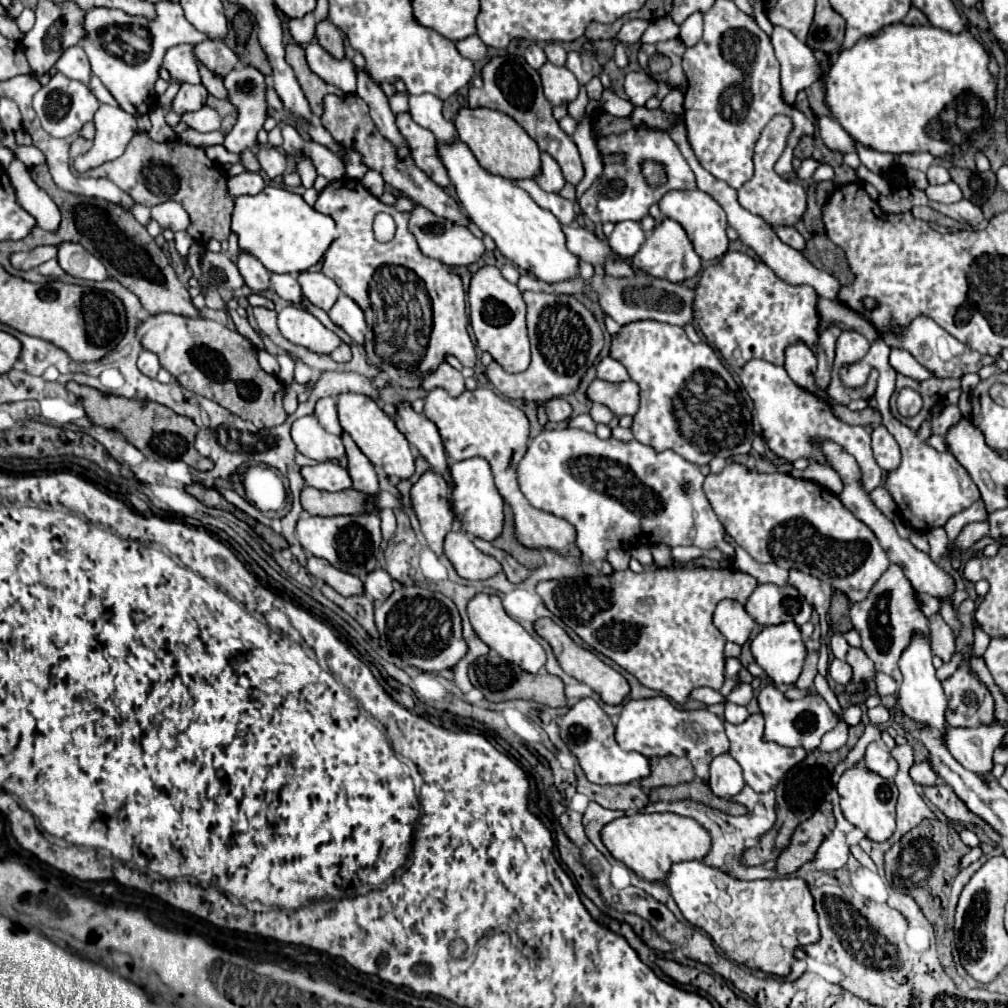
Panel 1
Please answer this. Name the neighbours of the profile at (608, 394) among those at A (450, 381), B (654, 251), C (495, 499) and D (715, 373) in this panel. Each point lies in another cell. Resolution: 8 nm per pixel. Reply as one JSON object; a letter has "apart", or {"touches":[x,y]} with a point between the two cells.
{"A":"apart","B":"apart","C":"apart","D":{"touches":[639,394]}}

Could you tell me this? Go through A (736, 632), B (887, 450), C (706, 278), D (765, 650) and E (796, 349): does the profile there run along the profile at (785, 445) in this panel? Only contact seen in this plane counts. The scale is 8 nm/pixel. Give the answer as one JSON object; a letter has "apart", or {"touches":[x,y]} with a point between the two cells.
{"A":"apart","B":{"touches":[872,453]},"C":{"touches":[762,359]},"D":"apart","E":{"touches":[803,387]}}

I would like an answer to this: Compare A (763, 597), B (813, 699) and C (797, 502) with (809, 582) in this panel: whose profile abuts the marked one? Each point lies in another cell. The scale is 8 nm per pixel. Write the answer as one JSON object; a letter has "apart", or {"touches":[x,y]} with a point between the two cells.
{"A":{"touches":[803,596]},"B":"apart","C":{"touches":[812,575]}}

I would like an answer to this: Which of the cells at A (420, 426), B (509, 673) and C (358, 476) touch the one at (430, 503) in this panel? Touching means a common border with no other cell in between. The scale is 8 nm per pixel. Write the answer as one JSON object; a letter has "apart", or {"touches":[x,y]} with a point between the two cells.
{"A":{"touches":[442,477]},"B":"apart","C":"apart"}

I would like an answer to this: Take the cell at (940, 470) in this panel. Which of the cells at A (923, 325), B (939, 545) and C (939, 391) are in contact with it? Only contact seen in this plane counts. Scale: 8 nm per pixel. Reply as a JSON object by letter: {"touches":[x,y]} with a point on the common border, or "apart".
{"A":{"touches":[885,342]},"B":{"touches":[934,528]},"C":{"touches":[900,420]}}

